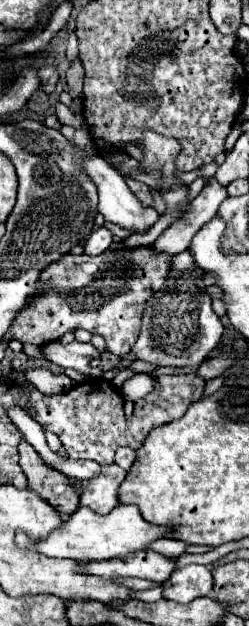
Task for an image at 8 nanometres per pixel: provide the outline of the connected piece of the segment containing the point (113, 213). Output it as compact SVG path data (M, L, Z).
M88 156L88 160L84 160L84 172L88 172L88 176L92 176L96 188L98 188L98 212L104 216L104 220L114 222L122 228L128 228L132 232L142 234L144 230L148 230L150 226L154 226L160 218L160 214L154 208L144 208L140 204L140 200L128 190L124 178L116 172L114 166L110 166L102 156Z

